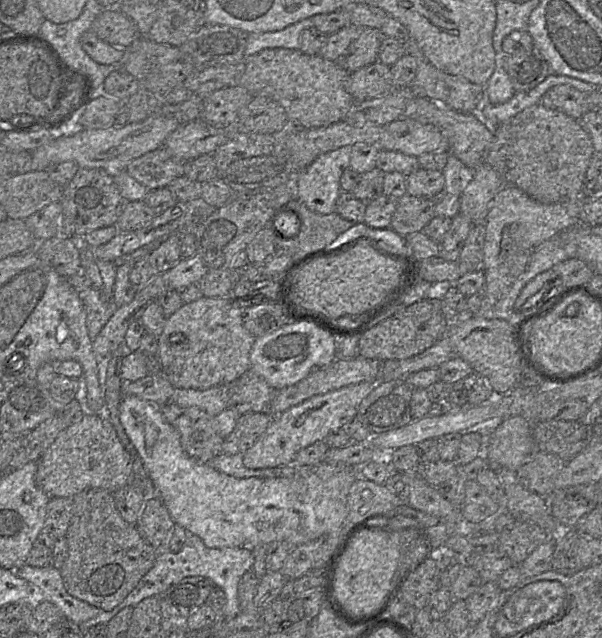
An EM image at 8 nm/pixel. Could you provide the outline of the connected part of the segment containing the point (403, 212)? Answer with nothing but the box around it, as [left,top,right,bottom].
[390,193,434,233]

